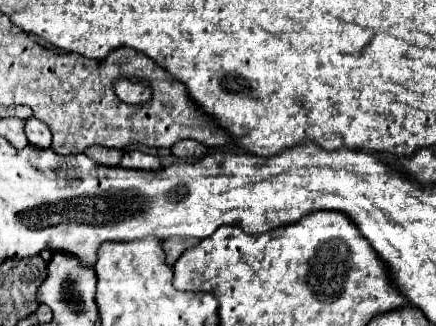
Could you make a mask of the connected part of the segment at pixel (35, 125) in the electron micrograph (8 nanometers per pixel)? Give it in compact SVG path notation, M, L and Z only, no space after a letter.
M29 118L25 122L25 136L29 144L37 148L49 148L51 146L51 130L37 118Z

